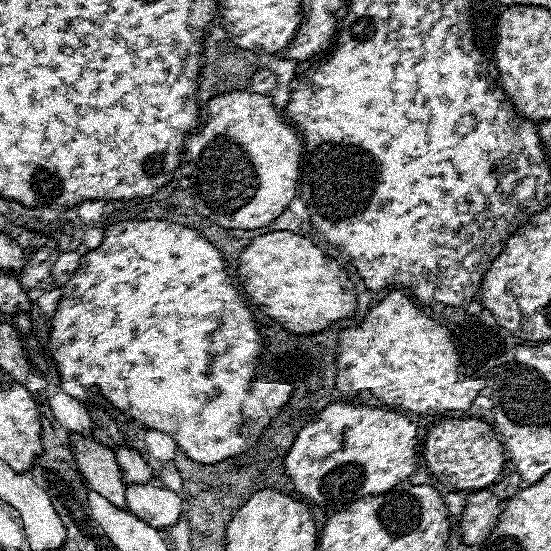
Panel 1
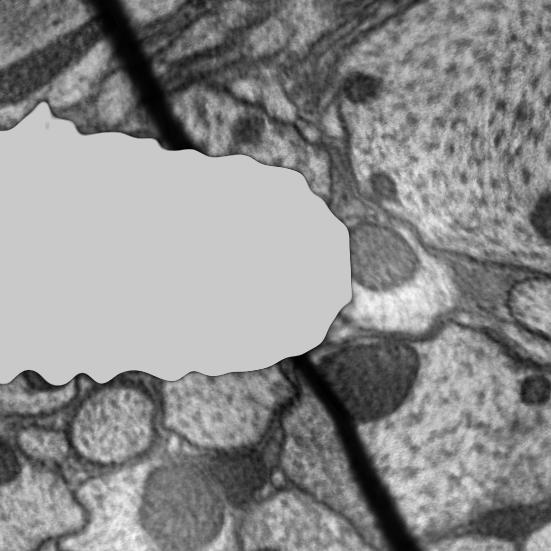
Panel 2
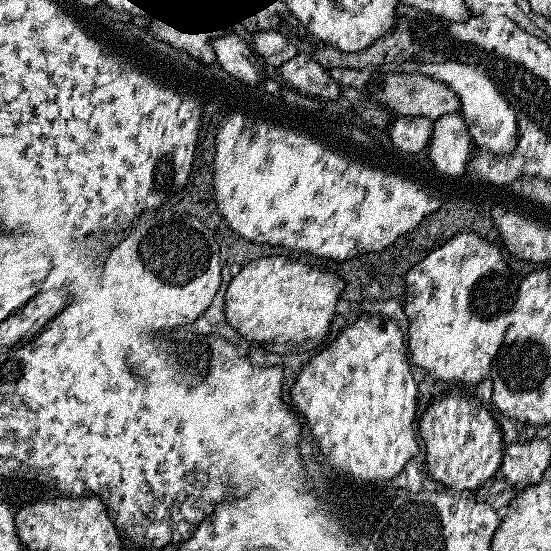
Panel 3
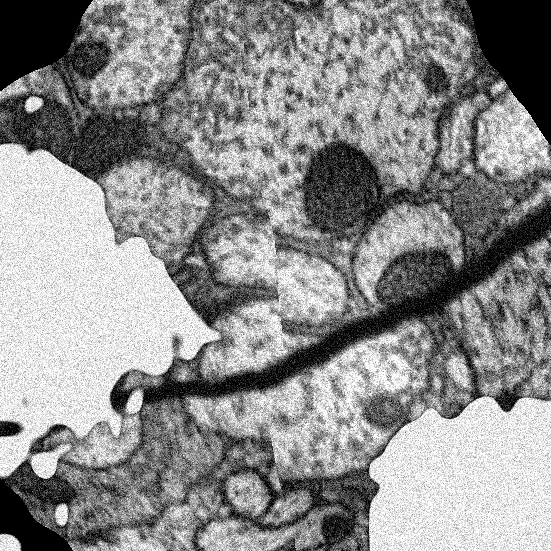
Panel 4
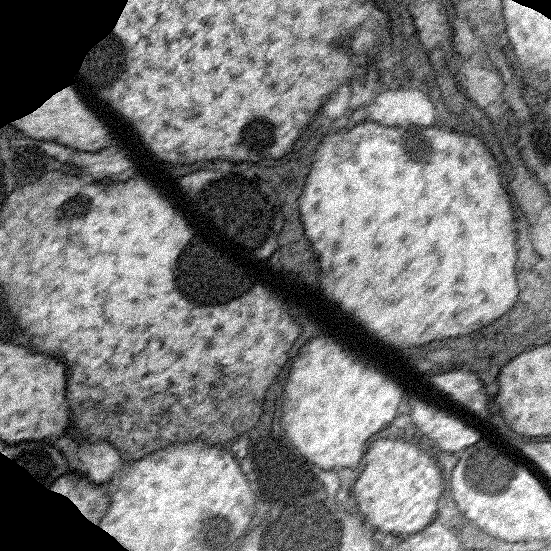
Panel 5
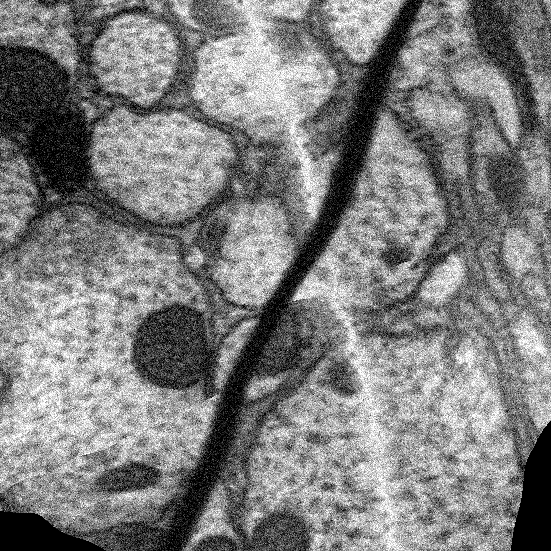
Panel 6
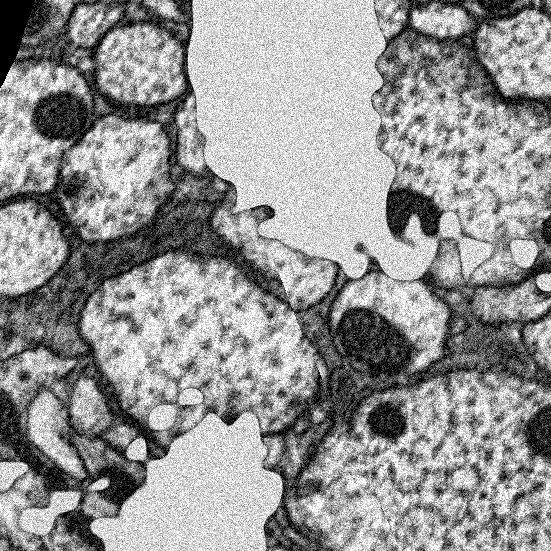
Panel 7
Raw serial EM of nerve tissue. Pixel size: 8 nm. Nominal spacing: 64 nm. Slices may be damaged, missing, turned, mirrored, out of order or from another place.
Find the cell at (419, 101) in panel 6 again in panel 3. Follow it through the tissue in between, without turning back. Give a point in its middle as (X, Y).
(452, 153)

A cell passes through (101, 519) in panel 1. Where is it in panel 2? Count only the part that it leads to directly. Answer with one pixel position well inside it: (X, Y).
(82, 79)

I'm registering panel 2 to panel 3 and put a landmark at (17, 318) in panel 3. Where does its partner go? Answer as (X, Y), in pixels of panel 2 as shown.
(536, 341)

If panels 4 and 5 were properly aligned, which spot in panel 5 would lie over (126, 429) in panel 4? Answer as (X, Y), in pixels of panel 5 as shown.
(543, 358)

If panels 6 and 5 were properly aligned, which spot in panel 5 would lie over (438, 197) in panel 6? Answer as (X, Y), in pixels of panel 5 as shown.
(488, 164)

